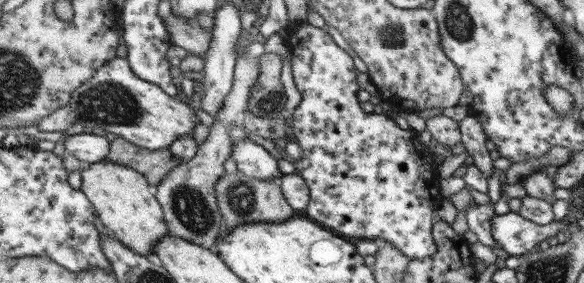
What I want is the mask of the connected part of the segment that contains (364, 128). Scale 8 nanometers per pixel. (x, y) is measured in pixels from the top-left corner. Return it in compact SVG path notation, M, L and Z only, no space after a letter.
M306 23L300 24L288 24L289 35L291 36L290 40L286 41L288 48L288 55L291 60L291 69L292 76L297 87L297 90L300 92L302 101L299 106L292 113L292 127L293 134L303 150L303 156L299 161L296 161L296 173L300 176L303 176L308 183L308 186L311 188L311 201L308 205L308 208L305 210L308 218L314 220L316 223L319 223L326 229L331 229L336 234L340 234L351 240L356 239L368 239L377 241L387 240L391 242L406 258L412 258L412 260L418 260L418 258L428 258L435 254L437 246L433 238L430 238L430 224L432 224L432 212L434 212L434 206L438 202L438 182L432 182L432 176L434 176L434 166L432 166L432 155L431 152L425 150L421 144L416 144L414 142L414 136L410 129L400 130L400 126L394 121L393 115L386 113L368 113L362 110L360 102L358 102L358 92L360 92L360 86L358 86L358 70L354 66L354 60L352 56L340 48L332 36L324 32L324 28L312 27Z

